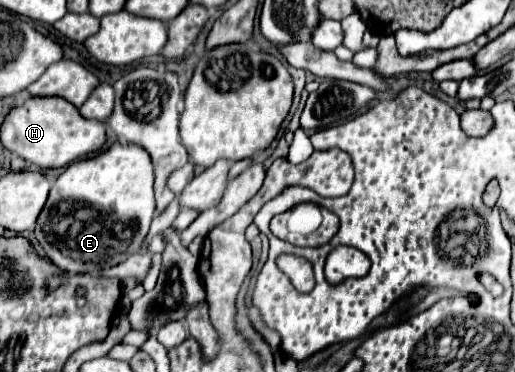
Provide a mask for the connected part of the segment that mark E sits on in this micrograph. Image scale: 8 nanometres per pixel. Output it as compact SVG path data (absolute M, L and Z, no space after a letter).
M114 144L94 158L70 164L50 188L34 236L44 254L64 272L92 274L136 254L154 218L154 174L140 146Z

